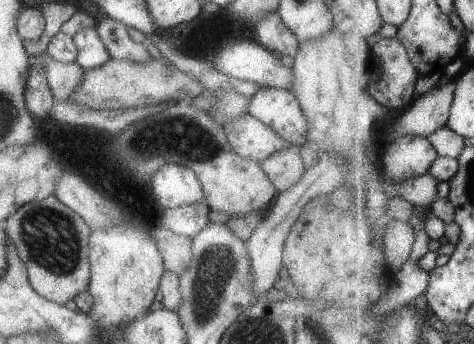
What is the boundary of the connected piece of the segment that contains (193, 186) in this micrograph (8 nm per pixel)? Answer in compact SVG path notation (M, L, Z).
M165 163L152 174L149 185L156 200L165 209L203 203L199 179L187 167Z

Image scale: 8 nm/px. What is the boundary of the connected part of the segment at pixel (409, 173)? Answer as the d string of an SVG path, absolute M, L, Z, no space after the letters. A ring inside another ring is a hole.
M397 137L380 156L381 173L392 179L415 178L429 173L437 157L437 150L426 137Z

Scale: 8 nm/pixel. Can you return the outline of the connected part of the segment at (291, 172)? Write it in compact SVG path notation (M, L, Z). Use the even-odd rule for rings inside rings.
M289 145L273 152L272 155L263 159L260 165L276 188L277 194L293 186L305 169L301 163L297 145Z

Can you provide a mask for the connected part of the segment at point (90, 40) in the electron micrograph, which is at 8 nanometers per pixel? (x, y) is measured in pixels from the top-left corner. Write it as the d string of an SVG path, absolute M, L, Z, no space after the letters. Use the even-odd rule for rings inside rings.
M95 27L77 32L72 41L76 46L76 63L82 69L92 69L101 66L110 59L109 53L105 50Z

